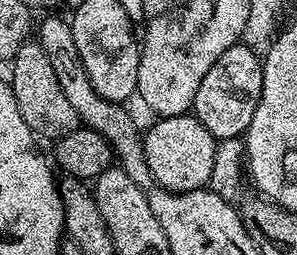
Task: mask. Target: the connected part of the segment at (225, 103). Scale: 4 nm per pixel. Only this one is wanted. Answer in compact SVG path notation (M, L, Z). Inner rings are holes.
M240 41L234 43L217 61L213 61L213 69L205 73L205 81L201 81L201 89L197 89L197 97L193 104L195 118L209 129L209 133L218 141L223 138L240 138L246 136L249 125L253 121L253 113L257 109L257 101L261 101L261 85L263 84L263 61L257 54L256 48L248 47Z

